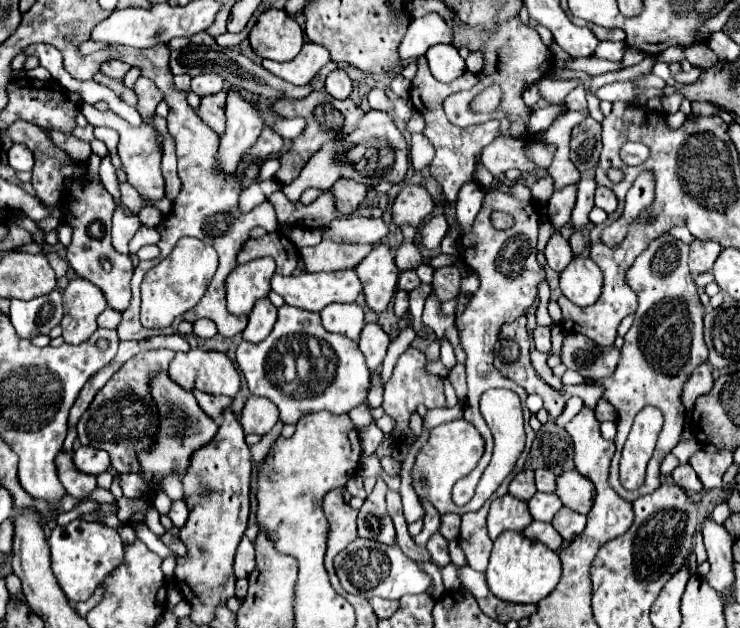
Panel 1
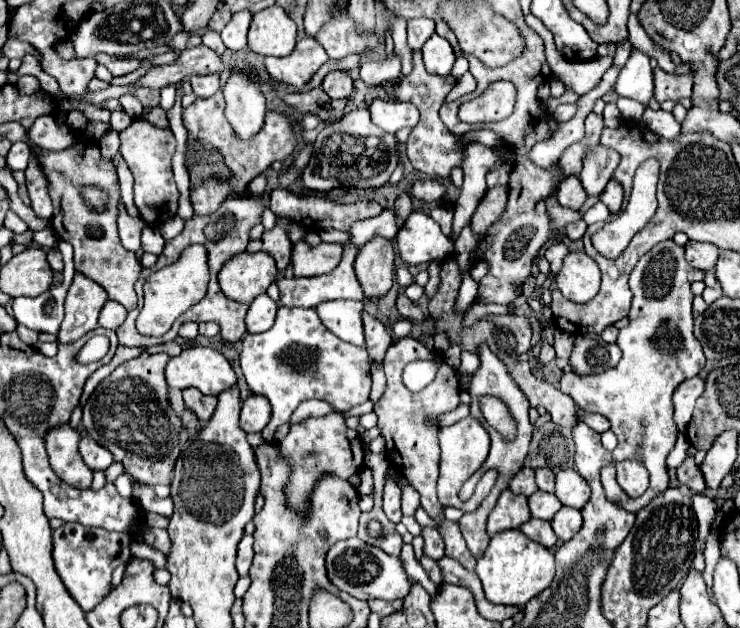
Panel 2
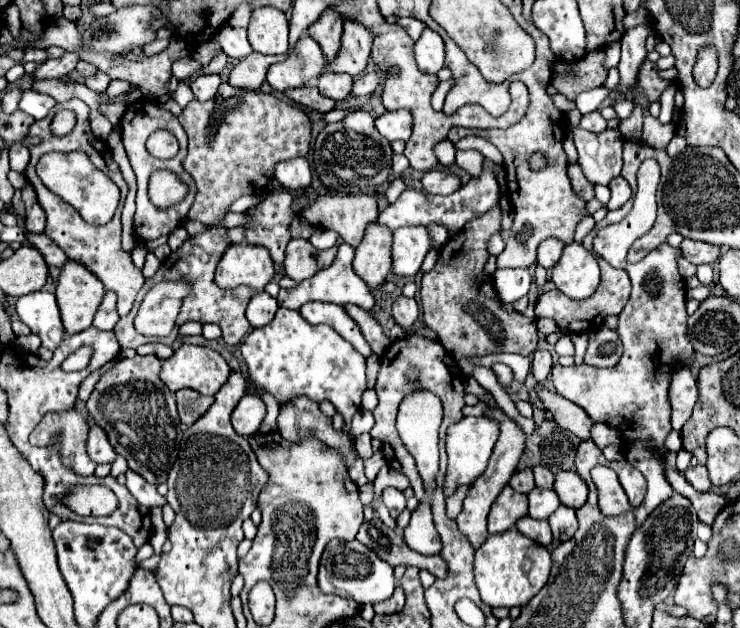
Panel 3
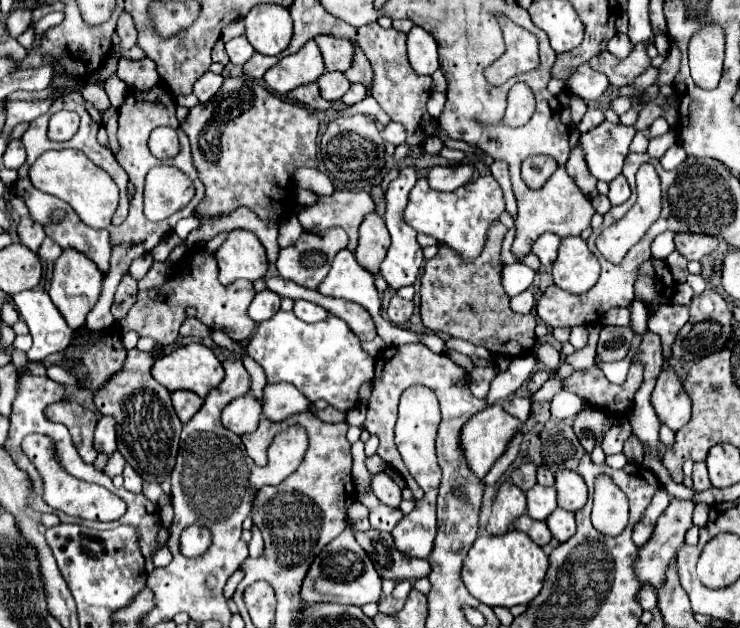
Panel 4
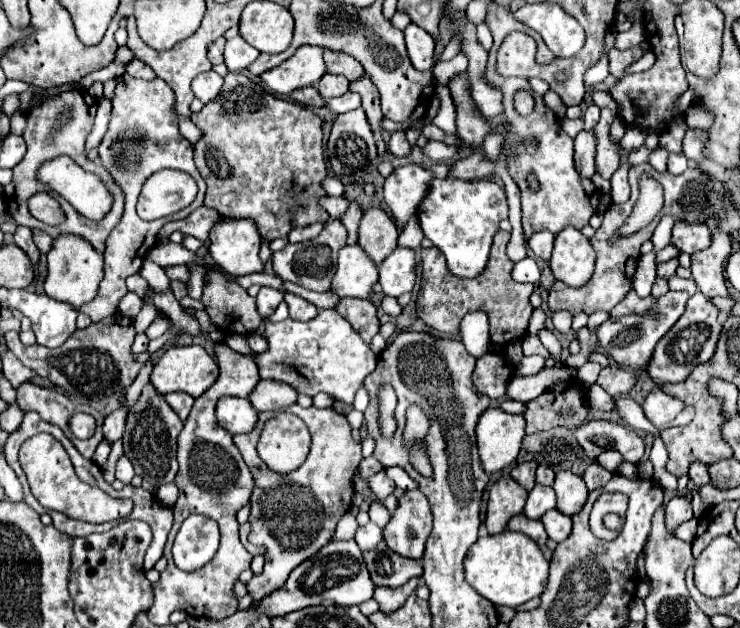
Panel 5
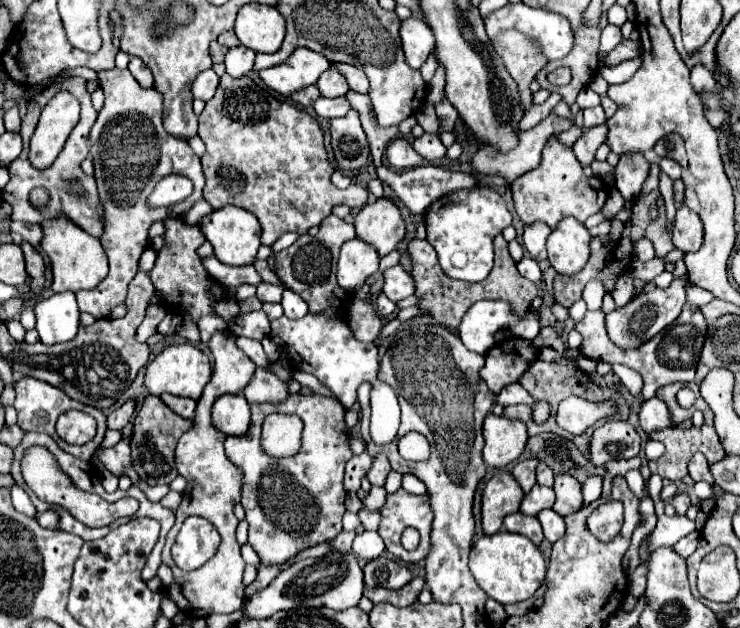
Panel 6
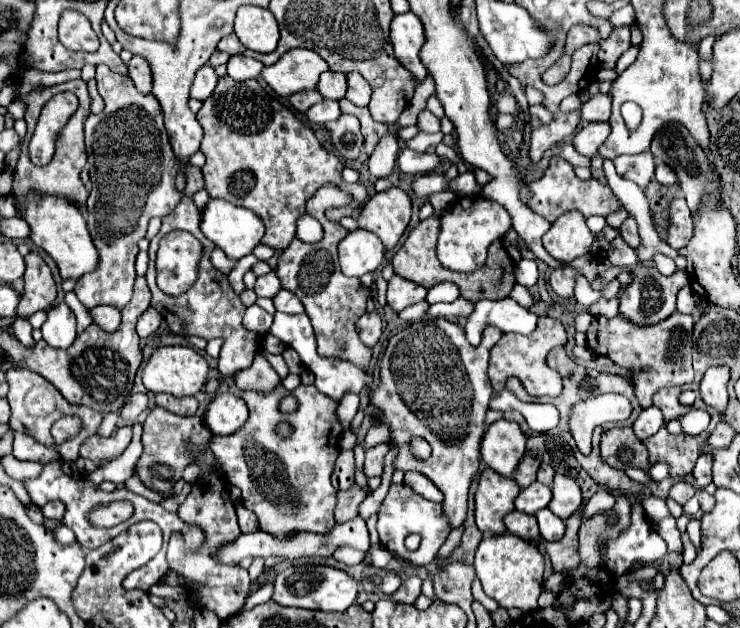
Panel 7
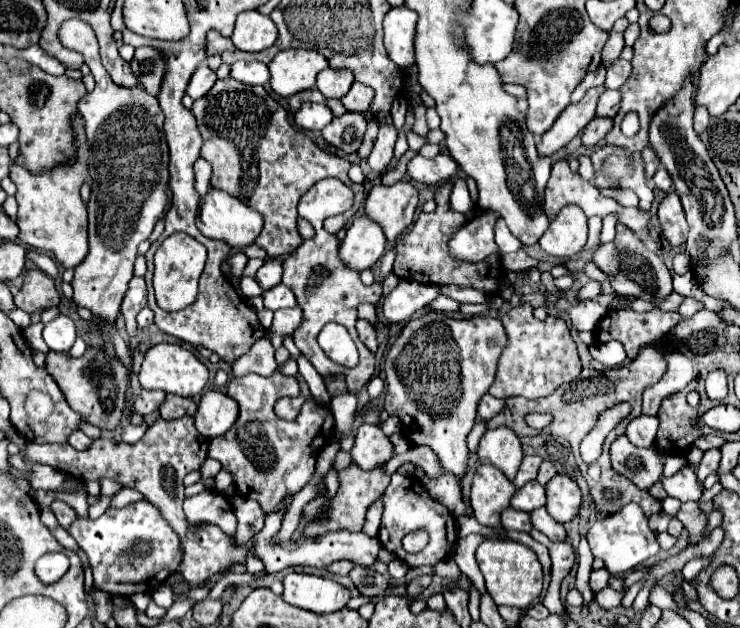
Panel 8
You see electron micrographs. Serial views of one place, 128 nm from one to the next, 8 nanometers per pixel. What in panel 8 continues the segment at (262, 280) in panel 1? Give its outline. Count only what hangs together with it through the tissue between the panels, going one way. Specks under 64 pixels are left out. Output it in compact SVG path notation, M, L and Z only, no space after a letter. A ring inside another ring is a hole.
M210 190L206 196L200 200L200 212L198 212L198 230L214 240L224 240L230 248L246 248L254 244L258 234L262 232L262 216L248 208L246 204L240 204L234 196L228 196L226 192L220 190Z

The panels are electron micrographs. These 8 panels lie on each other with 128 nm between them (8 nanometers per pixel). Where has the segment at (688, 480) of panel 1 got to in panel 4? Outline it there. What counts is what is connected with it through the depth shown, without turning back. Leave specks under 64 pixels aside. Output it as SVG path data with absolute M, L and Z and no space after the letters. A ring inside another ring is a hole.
M696 462L696 464L694 464L692 482L694 482L694 488L696 488L696 490L706 490L706 488L710 488L710 478L708 478L708 470L706 470L706 462Z

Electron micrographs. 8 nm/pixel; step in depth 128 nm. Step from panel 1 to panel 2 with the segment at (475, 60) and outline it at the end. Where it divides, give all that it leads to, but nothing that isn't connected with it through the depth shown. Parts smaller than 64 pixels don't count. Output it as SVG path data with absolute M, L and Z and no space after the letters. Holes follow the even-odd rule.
M466 72L466 74L460 78L460 84L456 84L456 88L448 94L446 102L448 102L448 100L456 100L456 98L460 98L460 96L464 96L464 94L474 92L474 90L476 90L476 80L474 80L474 76L472 76L470 72Z

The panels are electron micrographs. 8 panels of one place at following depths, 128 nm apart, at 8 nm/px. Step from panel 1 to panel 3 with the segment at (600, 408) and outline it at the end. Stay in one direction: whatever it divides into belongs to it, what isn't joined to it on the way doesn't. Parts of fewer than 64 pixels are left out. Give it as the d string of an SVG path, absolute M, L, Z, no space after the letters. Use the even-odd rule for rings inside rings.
M595 423L591 430L591 438L598 444L598 448L604 448L608 444L622 444L620 430L606 423Z

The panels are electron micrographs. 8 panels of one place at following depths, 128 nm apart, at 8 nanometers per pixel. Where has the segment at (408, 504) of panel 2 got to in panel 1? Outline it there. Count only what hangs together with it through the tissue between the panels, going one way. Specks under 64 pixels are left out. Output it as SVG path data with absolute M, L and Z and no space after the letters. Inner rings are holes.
M422 502L426 508L426 516L424 516L424 530L414 538L416 544L426 544L428 538L440 528L440 514L432 508L430 502Z

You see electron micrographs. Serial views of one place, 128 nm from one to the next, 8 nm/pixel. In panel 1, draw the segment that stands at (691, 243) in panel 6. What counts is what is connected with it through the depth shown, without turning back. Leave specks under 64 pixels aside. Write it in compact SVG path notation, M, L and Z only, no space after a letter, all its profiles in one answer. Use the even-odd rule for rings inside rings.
M696 240L690 244L690 272L692 274L702 274L702 272L710 272L718 254L720 254L720 244L712 242L712 240Z

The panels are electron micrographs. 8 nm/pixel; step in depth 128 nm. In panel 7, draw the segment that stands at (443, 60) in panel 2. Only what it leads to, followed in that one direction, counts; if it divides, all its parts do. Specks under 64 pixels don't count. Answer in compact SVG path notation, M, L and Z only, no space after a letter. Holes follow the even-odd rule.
M414 12L398 14L392 20L392 46L400 64L416 76L416 82L422 82L426 76L426 68L420 60L420 48L424 46L424 28L422 22L414 16Z

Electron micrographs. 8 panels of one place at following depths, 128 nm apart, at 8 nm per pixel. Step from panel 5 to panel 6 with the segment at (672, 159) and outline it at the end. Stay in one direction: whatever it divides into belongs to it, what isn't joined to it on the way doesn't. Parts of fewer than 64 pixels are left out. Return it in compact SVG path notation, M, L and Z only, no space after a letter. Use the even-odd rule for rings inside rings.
M662 158L662 160L660 160L660 168L662 168L672 180L680 178L680 174L682 174L682 166L680 166L676 160L672 160L672 158Z

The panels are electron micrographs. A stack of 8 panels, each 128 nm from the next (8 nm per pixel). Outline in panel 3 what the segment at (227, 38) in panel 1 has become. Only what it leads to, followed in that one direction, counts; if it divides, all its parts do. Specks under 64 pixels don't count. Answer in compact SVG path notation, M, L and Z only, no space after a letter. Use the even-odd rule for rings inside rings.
M218 52L209 64L203 66L201 70L191 75L185 82L190 84L198 76L203 74L220 74L227 63L227 59L228 57L224 52Z

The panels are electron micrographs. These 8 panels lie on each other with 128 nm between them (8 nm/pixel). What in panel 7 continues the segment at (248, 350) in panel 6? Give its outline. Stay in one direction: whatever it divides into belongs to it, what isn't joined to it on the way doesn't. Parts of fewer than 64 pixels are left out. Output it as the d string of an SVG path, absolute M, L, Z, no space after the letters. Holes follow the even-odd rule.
M260 350L260 352L264 352L264 356L266 356L266 360L272 364L272 368L282 376L282 378L286 378L288 376L288 368L286 368L286 362L284 362L284 358L282 356L274 356L274 354L268 354L266 350Z

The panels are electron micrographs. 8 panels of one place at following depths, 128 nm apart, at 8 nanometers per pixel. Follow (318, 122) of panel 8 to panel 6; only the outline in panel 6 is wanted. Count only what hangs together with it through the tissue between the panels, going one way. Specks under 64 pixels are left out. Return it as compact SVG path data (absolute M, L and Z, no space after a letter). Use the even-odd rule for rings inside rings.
M346 96L340 98L318 98L314 104L314 110L318 116L322 118L338 118L338 116L346 116L350 110L350 102L346 100Z

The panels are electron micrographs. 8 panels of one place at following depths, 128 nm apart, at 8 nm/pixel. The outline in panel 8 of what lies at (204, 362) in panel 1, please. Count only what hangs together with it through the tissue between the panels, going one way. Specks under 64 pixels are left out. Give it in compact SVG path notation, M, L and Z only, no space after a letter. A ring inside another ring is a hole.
M158 344L146 352L142 362L142 370L138 374L142 388L146 390L162 390L166 394L176 396L198 396L208 382L208 368L186 348L178 344Z

